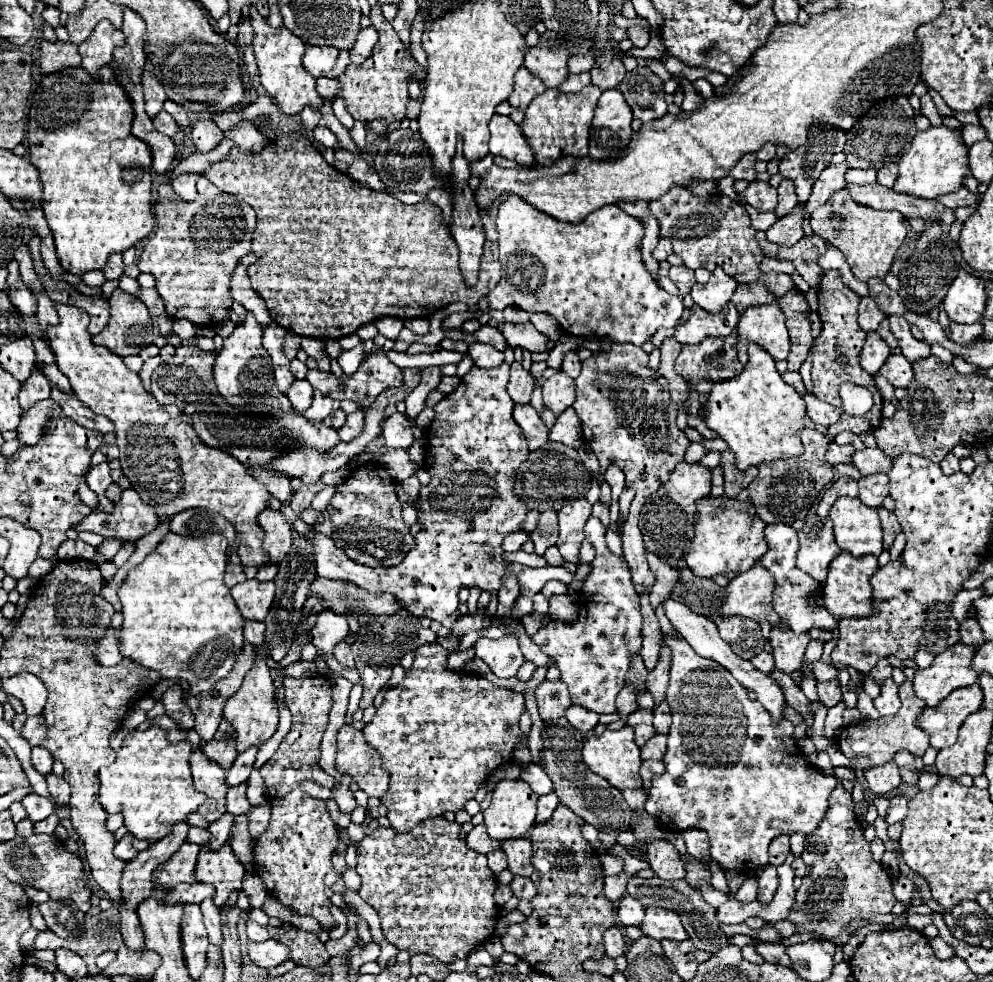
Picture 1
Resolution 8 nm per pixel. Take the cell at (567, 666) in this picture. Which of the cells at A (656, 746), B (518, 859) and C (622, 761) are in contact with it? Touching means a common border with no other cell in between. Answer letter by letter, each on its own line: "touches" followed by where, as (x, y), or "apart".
A: apart
B: apart
C: apart

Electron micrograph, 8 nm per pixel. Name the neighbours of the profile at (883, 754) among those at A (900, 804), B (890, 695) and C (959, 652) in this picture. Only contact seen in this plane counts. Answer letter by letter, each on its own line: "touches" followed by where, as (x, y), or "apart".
A: apart
B: touches (899, 707)
C: touches (917, 694)

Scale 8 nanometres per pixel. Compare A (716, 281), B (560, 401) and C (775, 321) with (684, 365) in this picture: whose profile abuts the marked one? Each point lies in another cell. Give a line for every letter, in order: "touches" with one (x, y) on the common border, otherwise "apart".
A: apart
B: apart
C: touches (736, 347)

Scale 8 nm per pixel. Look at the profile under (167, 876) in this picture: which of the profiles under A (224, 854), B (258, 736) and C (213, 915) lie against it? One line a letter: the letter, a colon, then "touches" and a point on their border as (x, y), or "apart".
A: touches (195, 864)
B: apart
C: apart

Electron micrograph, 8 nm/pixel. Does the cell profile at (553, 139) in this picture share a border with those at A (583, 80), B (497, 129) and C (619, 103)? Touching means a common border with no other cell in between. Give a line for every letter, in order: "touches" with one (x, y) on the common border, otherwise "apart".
A: touches (573, 92)
B: touches (528, 144)
C: touches (591, 122)

